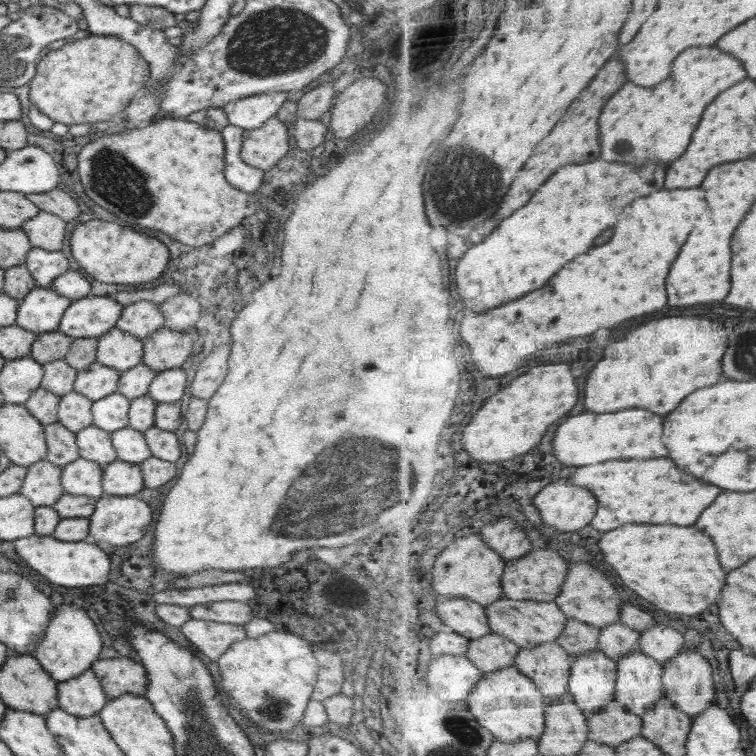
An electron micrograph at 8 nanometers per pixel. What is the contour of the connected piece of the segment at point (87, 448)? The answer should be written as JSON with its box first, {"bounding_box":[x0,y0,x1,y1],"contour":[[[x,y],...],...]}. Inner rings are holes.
{"bounding_box":[75,424,117,466],"contour":[[[93,424],[75,433],[79,457],[105,466],[117,459],[109,432]]]}

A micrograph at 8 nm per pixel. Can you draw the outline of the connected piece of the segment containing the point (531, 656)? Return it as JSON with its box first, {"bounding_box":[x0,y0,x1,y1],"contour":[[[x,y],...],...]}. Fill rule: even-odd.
{"bounding_box":[516,642,577,703],"contour":[[[558,642],[523,648],[516,657],[516,667],[531,676],[543,690],[549,703],[560,702],[569,691],[572,667],[577,657]]]}

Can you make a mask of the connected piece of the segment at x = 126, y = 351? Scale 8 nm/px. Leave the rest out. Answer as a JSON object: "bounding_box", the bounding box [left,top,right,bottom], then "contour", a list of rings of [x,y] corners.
{"bounding_box":[96,328,143,373],"contour":[[[118,328],[97,339],[96,362],[123,373],[141,364],[143,360],[143,340]]]}

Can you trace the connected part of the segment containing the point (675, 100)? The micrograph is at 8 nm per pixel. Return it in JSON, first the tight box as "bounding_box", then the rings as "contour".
{"bounding_box":[602,46,748,164],"contour":[[[698,46],[684,52],[676,64],[670,80],[660,86],[644,88],[628,84],[610,100],[602,114],[602,144],[606,144],[604,158],[628,164],[648,164],[654,158],[666,164],[676,162],[692,144],[694,134],[704,118],[708,106],[728,88],[748,78],[744,64],[731,54],[714,46]]]}

